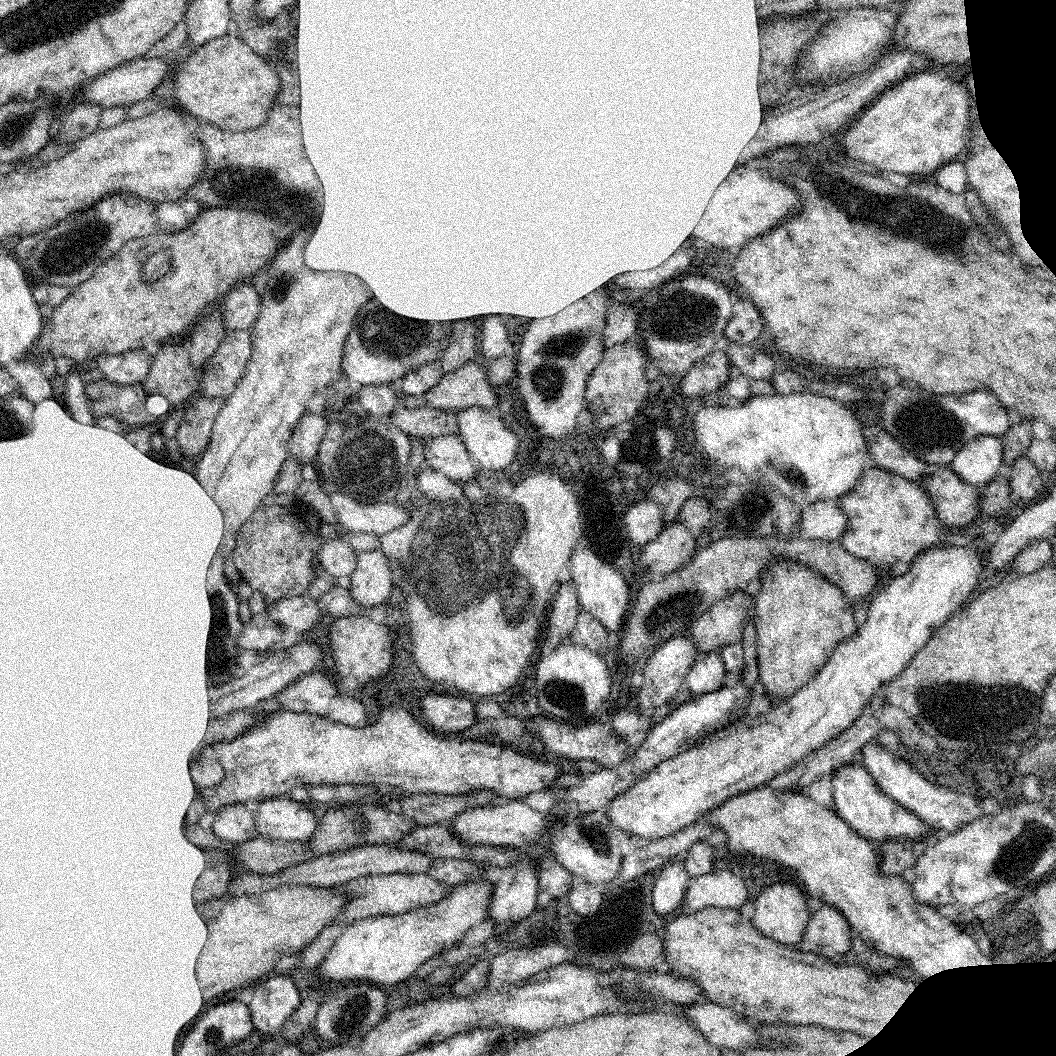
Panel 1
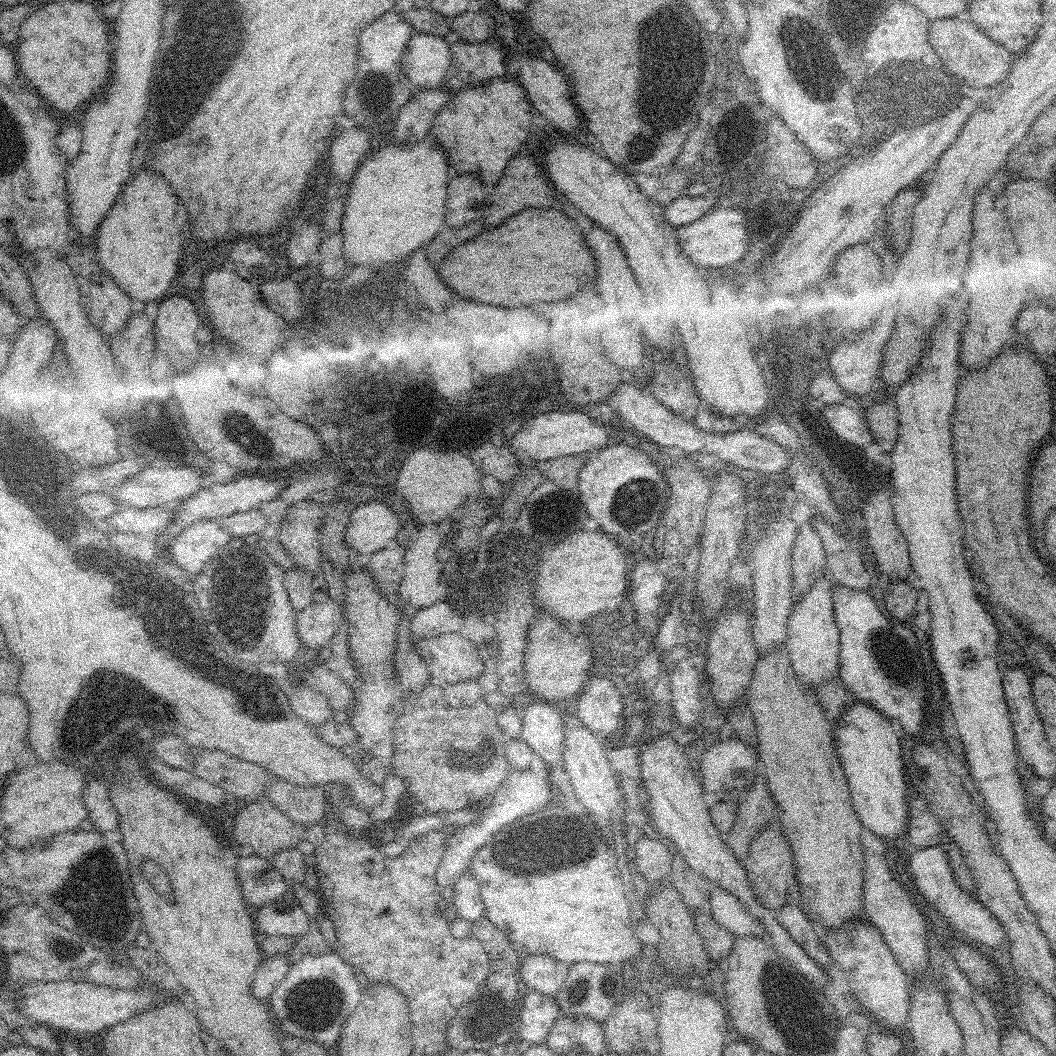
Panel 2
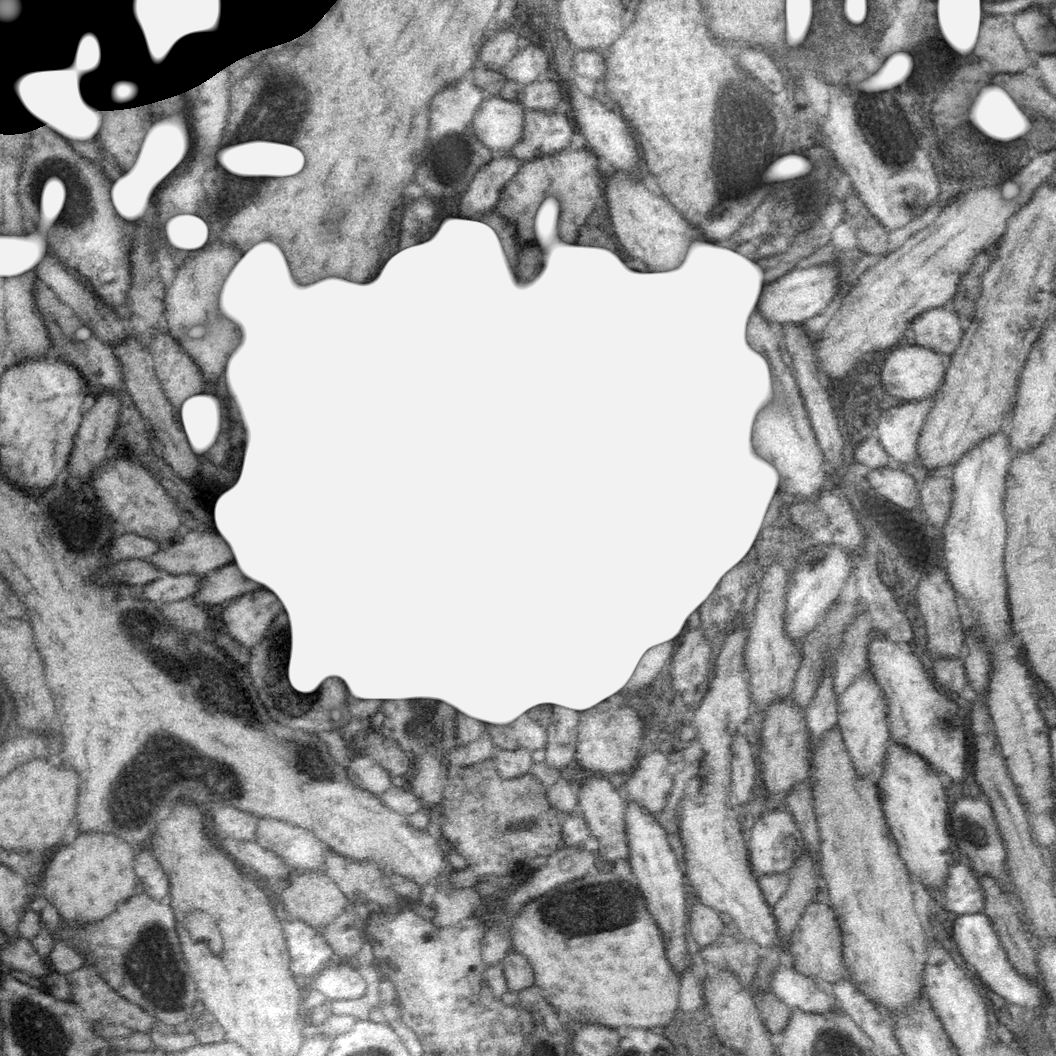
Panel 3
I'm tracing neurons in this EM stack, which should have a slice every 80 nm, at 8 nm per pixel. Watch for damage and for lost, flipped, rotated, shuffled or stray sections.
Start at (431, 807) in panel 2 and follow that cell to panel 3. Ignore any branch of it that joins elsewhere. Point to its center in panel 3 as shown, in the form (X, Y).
(499, 824)

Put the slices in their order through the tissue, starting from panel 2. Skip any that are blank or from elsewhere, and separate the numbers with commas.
2, 3, 1

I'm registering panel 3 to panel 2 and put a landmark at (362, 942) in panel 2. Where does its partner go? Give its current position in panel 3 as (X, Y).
(415, 1003)

